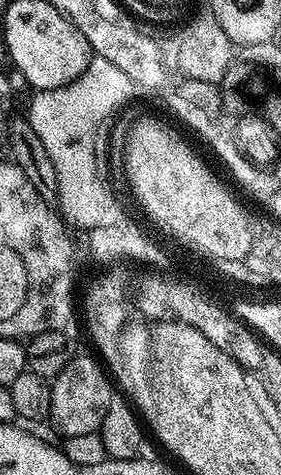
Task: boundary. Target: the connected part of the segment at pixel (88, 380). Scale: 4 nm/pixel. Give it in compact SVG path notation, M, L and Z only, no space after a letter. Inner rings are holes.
M87 354L81 355L80 358L79 355L72 356L69 364L65 364L65 368L61 368L59 375L50 383L50 424L63 433L64 439L98 432L101 420L105 420L105 412L109 412L109 404L113 401L111 384L112 379L98 357L90 358Z

